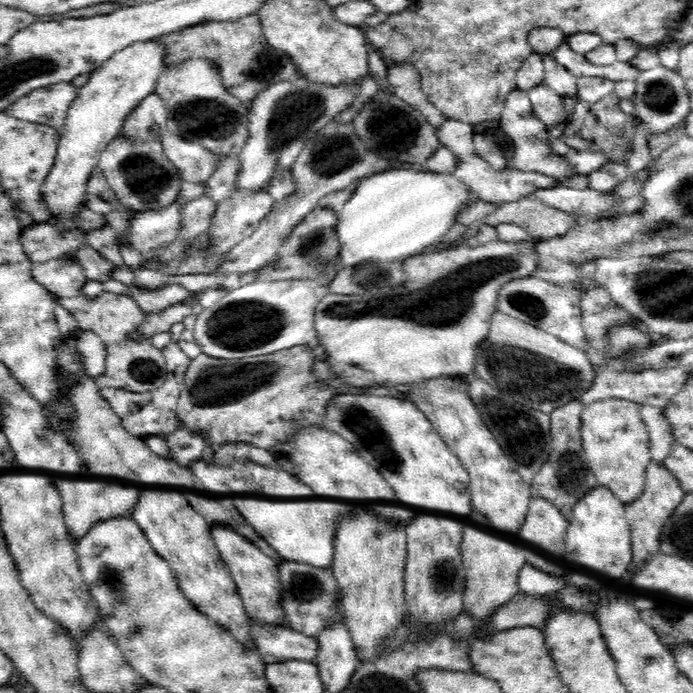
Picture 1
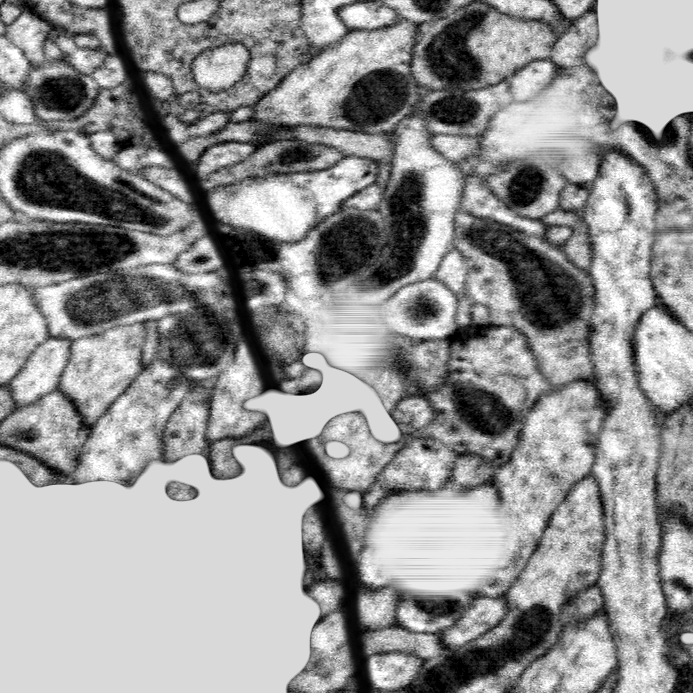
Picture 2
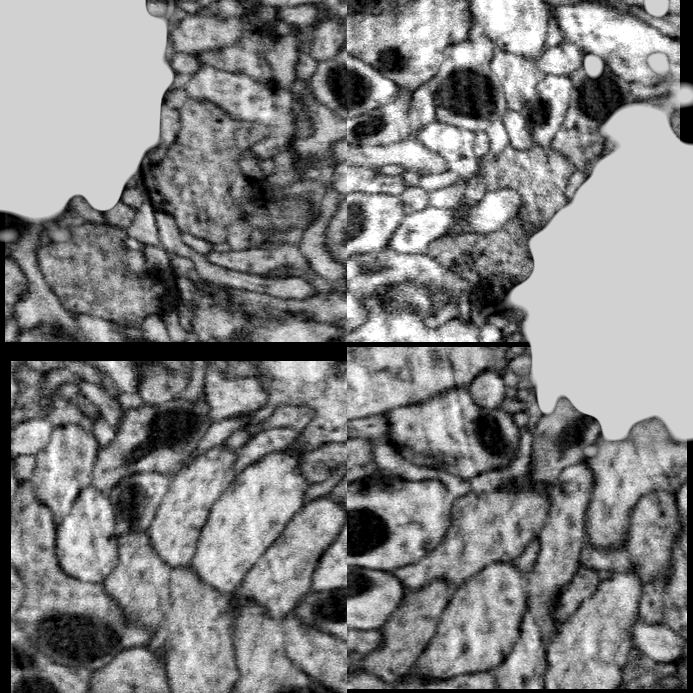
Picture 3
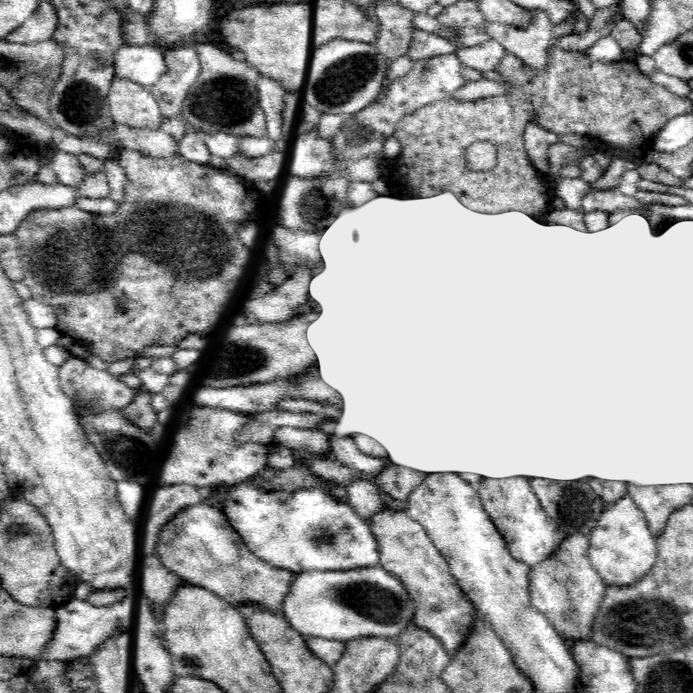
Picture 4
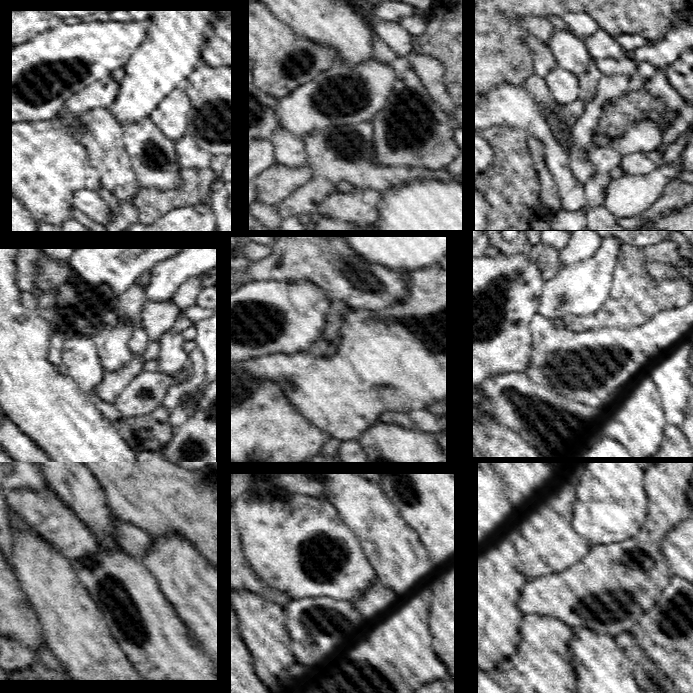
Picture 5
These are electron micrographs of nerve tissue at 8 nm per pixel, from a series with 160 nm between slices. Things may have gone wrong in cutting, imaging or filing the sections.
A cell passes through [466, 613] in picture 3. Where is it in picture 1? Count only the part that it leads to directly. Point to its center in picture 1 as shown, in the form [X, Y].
[181, 533]

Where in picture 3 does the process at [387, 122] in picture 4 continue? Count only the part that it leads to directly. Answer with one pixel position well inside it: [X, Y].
[241, 99]

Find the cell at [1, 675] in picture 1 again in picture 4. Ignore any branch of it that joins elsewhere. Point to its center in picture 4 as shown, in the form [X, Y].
[82, 627]

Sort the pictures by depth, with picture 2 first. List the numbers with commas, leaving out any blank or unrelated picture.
2, 1, 5, 3, 4

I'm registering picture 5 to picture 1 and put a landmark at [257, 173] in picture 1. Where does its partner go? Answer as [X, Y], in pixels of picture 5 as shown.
[279, 160]

